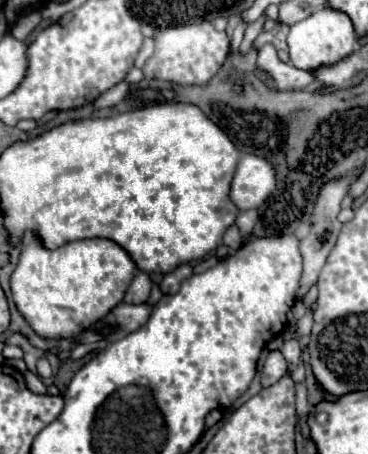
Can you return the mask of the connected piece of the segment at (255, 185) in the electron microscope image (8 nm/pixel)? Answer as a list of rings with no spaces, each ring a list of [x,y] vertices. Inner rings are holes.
[[[243,155],[233,183],[231,183],[231,201],[241,209],[257,209],[263,205],[269,195],[275,191],[275,167],[271,161],[259,155]]]

